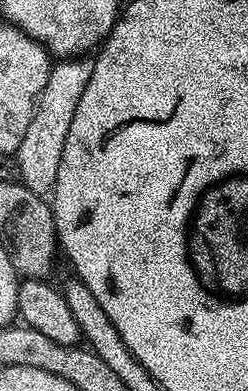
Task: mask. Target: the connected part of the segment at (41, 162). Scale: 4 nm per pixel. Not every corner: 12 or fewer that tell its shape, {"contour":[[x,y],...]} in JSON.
{"contour":[[93,59],[55,63],[16,153],[20,182],[46,198]]}

